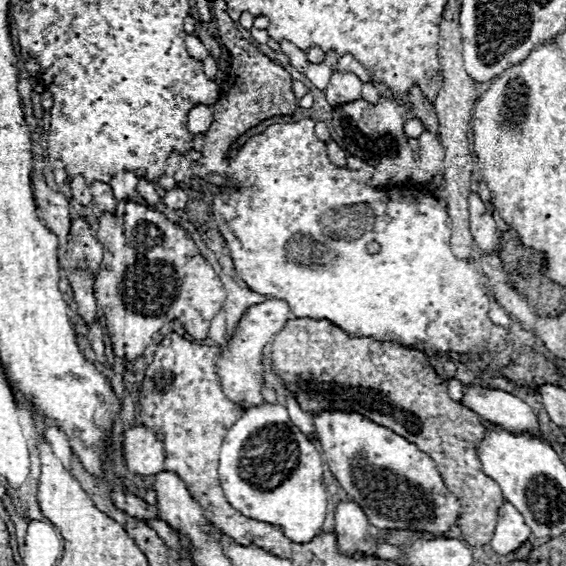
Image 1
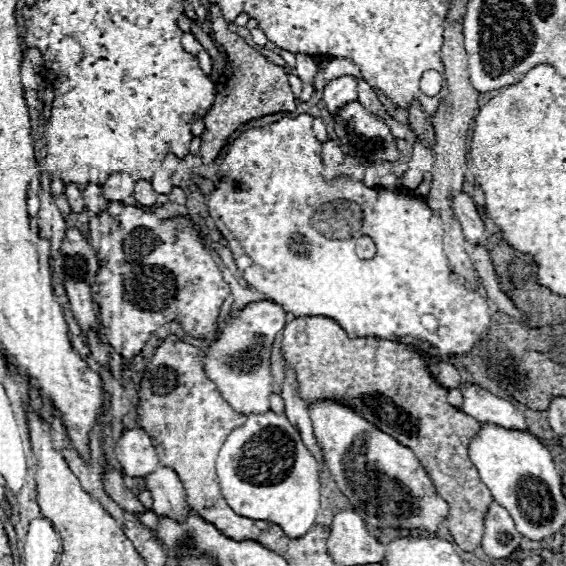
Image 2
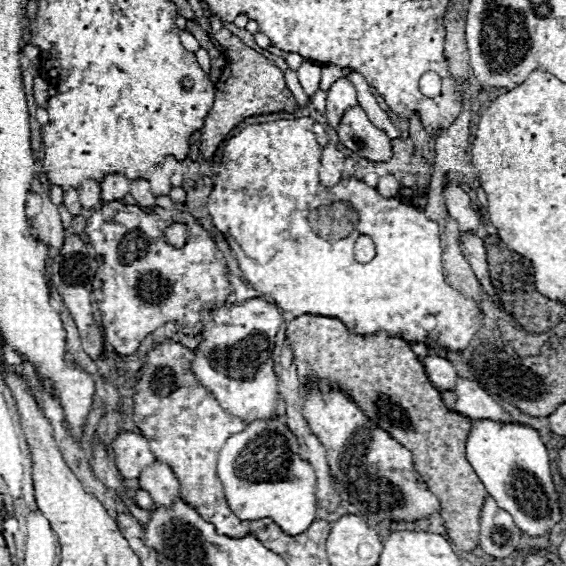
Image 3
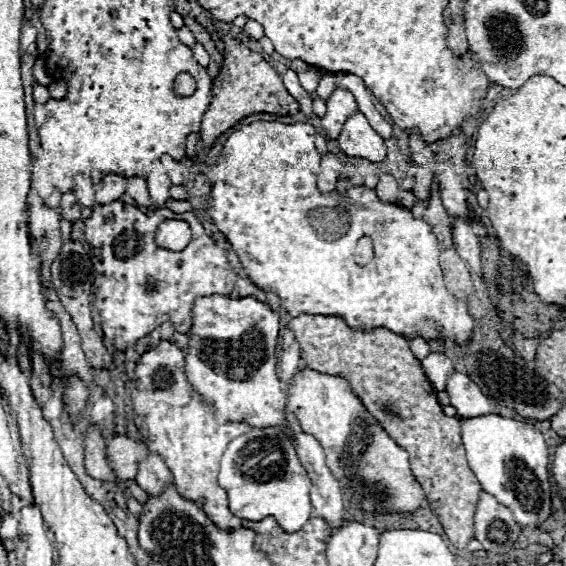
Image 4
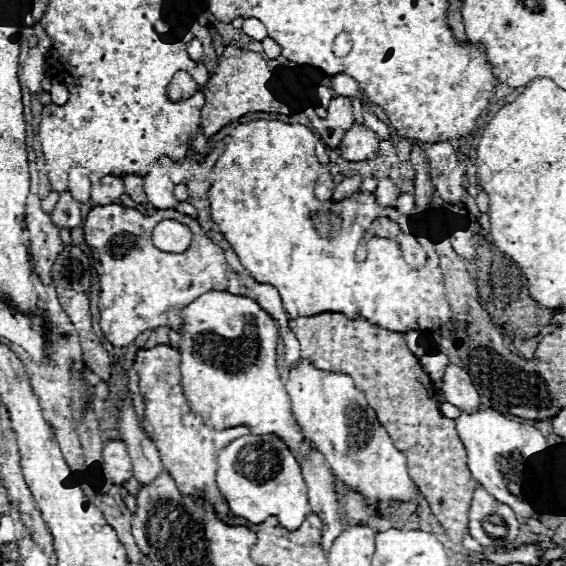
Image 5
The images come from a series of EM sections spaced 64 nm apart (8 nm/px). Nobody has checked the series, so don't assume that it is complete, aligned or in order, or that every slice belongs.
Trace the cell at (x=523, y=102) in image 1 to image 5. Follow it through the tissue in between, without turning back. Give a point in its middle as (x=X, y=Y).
(x=558, y=163)

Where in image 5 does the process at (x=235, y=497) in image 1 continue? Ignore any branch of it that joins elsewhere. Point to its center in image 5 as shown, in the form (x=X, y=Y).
(x=260, y=476)

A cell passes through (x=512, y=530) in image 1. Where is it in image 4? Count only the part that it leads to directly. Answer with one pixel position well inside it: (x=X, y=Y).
(x=488, y=511)

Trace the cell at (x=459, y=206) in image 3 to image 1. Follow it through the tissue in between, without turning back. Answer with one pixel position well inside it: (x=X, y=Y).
(x=487, y=236)

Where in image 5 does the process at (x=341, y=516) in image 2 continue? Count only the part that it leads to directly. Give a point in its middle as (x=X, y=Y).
(x=350, y=557)

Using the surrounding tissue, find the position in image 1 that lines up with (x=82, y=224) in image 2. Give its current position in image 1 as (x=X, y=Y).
(x=87, y=219)

